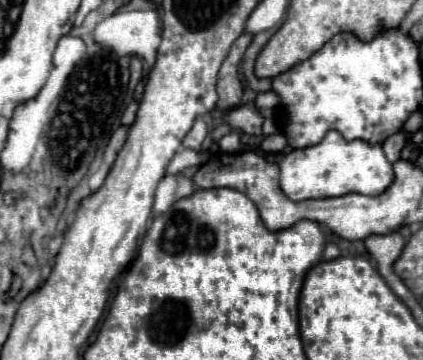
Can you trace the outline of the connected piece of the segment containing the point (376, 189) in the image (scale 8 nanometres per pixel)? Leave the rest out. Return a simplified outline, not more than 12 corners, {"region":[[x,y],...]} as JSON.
{"region":[[329,132],[281,160],[291,200],[377,196],[395,180],[381,144]]}

